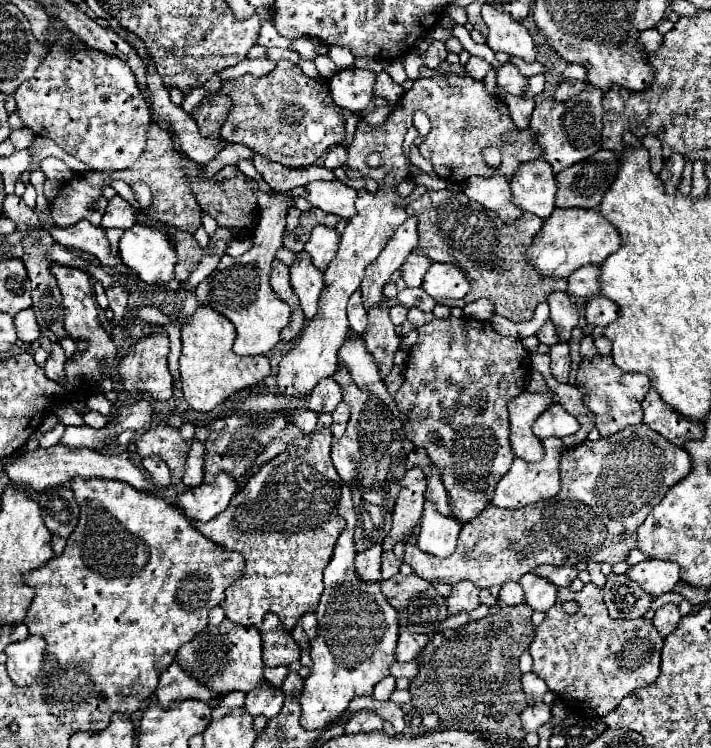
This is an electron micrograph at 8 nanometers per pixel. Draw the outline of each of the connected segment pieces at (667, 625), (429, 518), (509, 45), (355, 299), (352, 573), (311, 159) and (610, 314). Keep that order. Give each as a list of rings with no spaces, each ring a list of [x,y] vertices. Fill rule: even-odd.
[[[667,603],[667,605],[663,605],[661,609],[657,609],[657,613],[655,613],[655,617],[653,617],[653,625],[657,627],[657,631],[659,631],[663,637],[667,637],[667,635],[677,627],[679,619],[681,619],[679,607],[677,607],[675,603]]]
[[[425,501],[425,511],[421,517],[421,533],[417,537],[417,547],[435,557],[449,557],[457,545],[457,535],[461,523],[453,517],[443,517],[433,509],[431,501]]]
[[[483,3],[483,19],[489,25],[487,45],[493,51],[503,51],[507,55],[517,55],[525,61],[535,61],[535,43],[529,31],[509,13],[501,11],[495,3]]]
[[[361,291],[353,293],[351,299],[349,299],[349,305],[347,305],[347,315],[349,315],[349,325],[353,331],[357,333],[365,333],[367,329],[367,311],[363,307],[363,301],[361,301]]]
[[[347,485],[341,487],[343,495],[339,501],[339,515],[347,521],[347,527],[341,531],[337,543],[335,543],[335,551],[333,557],[325,569],[325,573],[329,573],[329,569],[335,569],[337,573],[331,575],[331,579],[325,577],[325,589],[323,595],[319,599],[317,605],[317,623],[319,623],[319,631],[317,637],[311,641],[311,657],[313,657],[313,667],[309,677],[305,679],[305,689],[301,693],[301,725],[305,729],[323,729],[327,723],[331,723],[333,719],[341,717],[343,711],[349,707],[349,701],[357,695],[371,695],[373,687],[389,675],[389,667],[395,661],[395,649],[397,649],[397,637],[399,637],[399,621],[397,621],[397,611],[391,609],[389,601],[385,601],[385,595],[381,593],[381,583],[369,583],[369,581],[361,581],[361,577],[357,577],[357,571],[353,567],[353,559],[355,559],[355,545],[353,545],[353,531],[355,531],[355,509],[353,509],[353,501],[351,501],[351,491]]]
[[[277,61],[275,69],[263,77],[255,75],[241,75],[239,79],[225,81],[221,87],[223,95],[229,95],[233,105],[229,109],[229,117],[221,127],[221,139],[227,143],[245,143],[255,153],[265,155],[271,161],[277,161],[285,167],[301,167],[313,165],[321,159],[333,145],[345,139],[345,117],[337,111],[335,103],[331,101],[327,81],[307,77],[295,63],[291,61]]]
[[[595,295],[585,307],[585,321],[593,327],[597,327],[597,325],[605,327],[605,325],[613,323],[617,317],[619,317],[617,305],[603,295]]]

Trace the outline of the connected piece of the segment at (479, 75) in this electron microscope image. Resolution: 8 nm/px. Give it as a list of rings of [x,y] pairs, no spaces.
[[[471,57],[469,63],[465,65],[465,69],[467,69],[467,73],[469,73],[475,81],[483,81],[485,75],[487,75],[487,71],[491,69],[491,65],[489,65],[485,59],[481,59],[481,57]]]

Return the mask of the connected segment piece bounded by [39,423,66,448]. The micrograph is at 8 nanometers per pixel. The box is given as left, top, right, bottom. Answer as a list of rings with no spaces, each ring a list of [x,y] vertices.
[[[58,423],[54,429],[49,432],[44,433],[43,437],[40,440],[39,446],[41,448],[49,448],[53,445],[56,445],[60,442],[61,437],[65,432],[66,426]]]

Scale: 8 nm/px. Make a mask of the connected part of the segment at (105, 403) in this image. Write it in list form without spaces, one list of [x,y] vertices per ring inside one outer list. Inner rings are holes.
[[[101,393],[91,394],[86,401],[86,406],[104,416],[110,416],[111,403]]]

